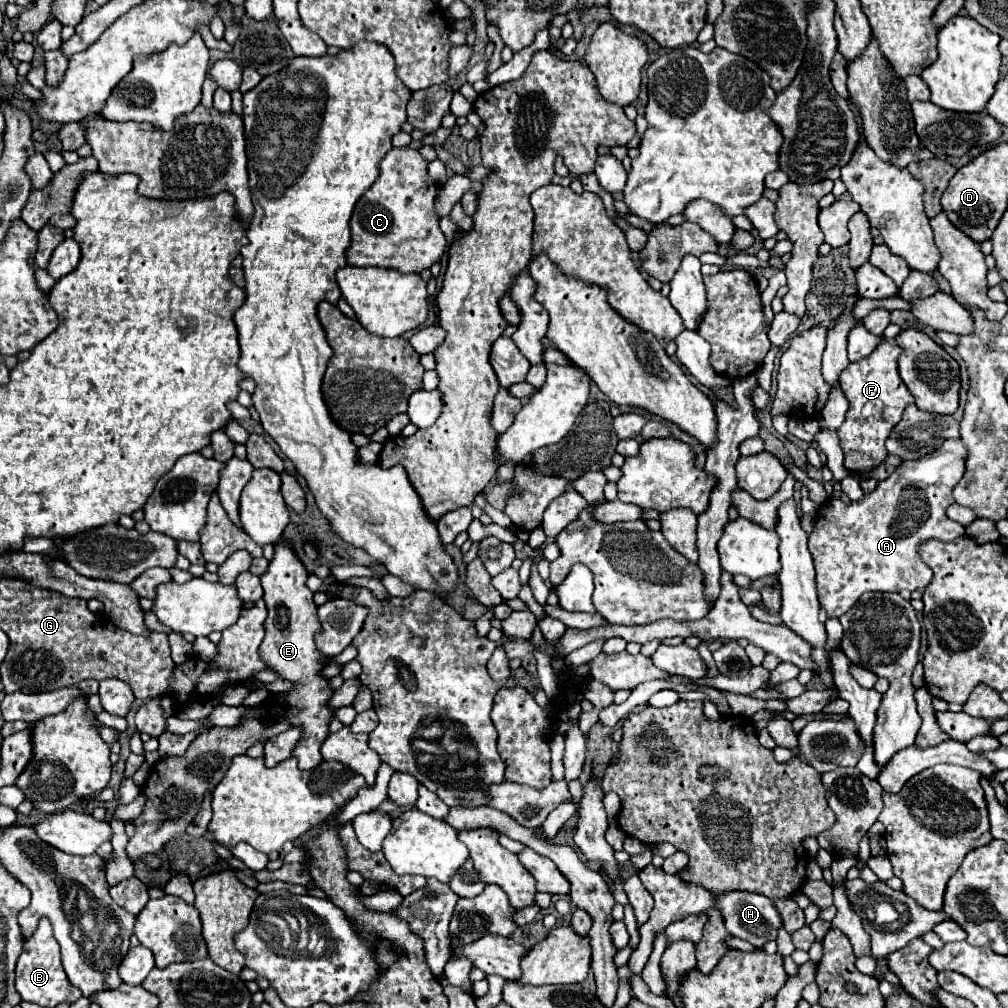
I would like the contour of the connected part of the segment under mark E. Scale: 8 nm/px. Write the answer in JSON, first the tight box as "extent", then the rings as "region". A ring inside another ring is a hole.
{"extent":[242,542,334,770],"region":[[[278,542],[274,546],[274,560],[268,566],[268,572],[260,576],[264,588],[264,602],[268,610],[268,618],[264,622],[266,636],[260,644],[260,658],[264,658],[266,666],[276,670],[282,680],[290,680],[292,688],[286,692],[268,698],[264,704],[258,706],[258,712],[246,712],[242,720],[256,718],[256,720],[282,720],[286,718],[290,726],[298,726],[302,730],[298,746],[294,746],[292,756],[298,758],[300,770],[312,770],[320,762],[324,762],[320,754],[320,746],[328,736],[328,724],[334,718],[334,710],[330,708],[330,698],[334,688],[330,680],[322,676],[322,668],[326,666],[328,658],[318,650],[314,636],[322,630],[320,620],[316,616],[316,604],[312,600],[312,592],[306,586],[308,572],[304,564],[296,558],[288,542]]]}

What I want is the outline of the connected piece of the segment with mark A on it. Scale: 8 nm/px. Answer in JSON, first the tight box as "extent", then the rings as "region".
{"extent":[808,440,966,618],"region":[[[948,440],[932,454],[902,462],[894,474],[878,484],[878,488],[864,496],[860,502],[850,502],[848,506],[840,498],[824,502],[816,516],[814,530],[808,537],[808,548],[818,576],[818,602],[830,618],[840,618],[846,614],[864,592],[900,592],[900,590],[924,590],[932,580],[932,568],[924,564],[918,554],[918,546],[926,540],[954,540],[964,534],[964,526],[946,516],[946,508],[954,504],[952,490],[960,482],[966,470],[966,446],[962,440]]]}

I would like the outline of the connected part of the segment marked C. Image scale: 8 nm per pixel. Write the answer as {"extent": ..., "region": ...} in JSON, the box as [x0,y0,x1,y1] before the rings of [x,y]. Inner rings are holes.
{"extent":[348,148,446,274],"region":[[[392,148],[380,162],[378,180],[354,208],[348,264],[392,268],[402,274],[420,274],[436,264],[446,248],[446,238],[438,228],[440,216],[434,208],[436,196],[438,184],[428,176],[428,162],[422,154],[414,148]]]}

